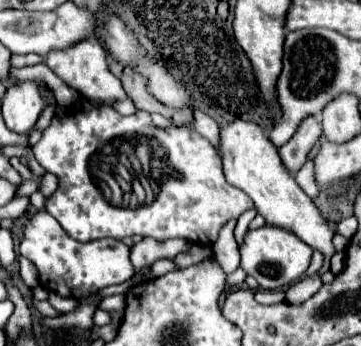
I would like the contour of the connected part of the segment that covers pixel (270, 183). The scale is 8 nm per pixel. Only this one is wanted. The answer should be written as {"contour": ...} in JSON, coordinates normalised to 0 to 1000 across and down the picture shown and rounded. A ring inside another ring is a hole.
{"contour":[[[651,344],[645,355],[612,373],[612,442],[618,442],[618,494],[629,523],[673,546],[701,575],[706,604],[734,627],[734,645],[817,673],[861,720],[889,725],[906,766],[906,754],[928,731],[928,714],[917,702],[928,668],[900,639],[867,575],[817,529],[817,512],[784,483],[767,431],[745,413],[729,379],[706,355],[679,355],[668,344]]]}

